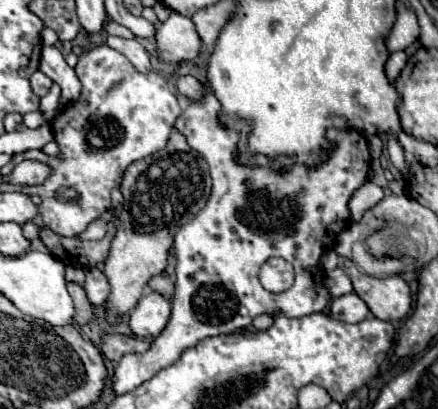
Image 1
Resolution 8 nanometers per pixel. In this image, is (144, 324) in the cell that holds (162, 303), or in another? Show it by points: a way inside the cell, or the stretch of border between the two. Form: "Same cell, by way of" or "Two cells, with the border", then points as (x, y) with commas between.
Same cell, by way of (140, 315)

